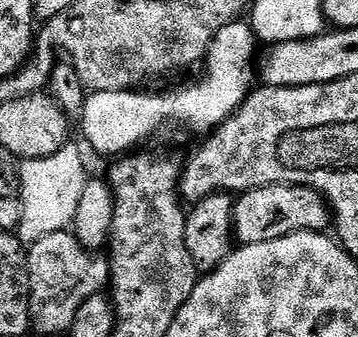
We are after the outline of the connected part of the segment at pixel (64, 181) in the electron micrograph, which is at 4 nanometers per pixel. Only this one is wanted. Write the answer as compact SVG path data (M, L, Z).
M67 143L56 155L48 155L44 159L22 161L22 218L16 233L23 242L33 243L44 239L44 235L52 235L69 230L74 223L76 207L80 203L80 195L88 180L86 165L82 162L82 153Z

